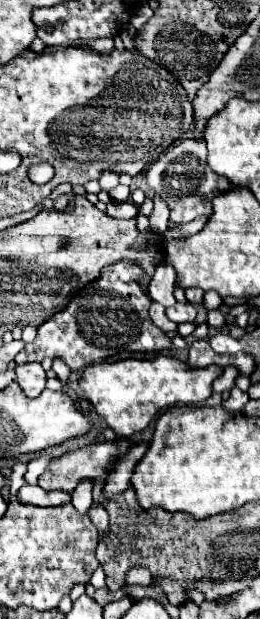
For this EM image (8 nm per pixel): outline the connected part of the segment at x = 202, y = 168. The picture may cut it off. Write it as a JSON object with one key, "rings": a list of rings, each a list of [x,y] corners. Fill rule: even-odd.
{"rings":[[[185,139],[163,151],[145,173],[145,181],[155,195],[159,195],[171,209],[171,223],[189,223],[197,217],[211,215],[211,199],[221,191],[227,191],[229,181],[215,175],[207,165],[205,139]],[[187,195],[187,207],[183,199]]]}

